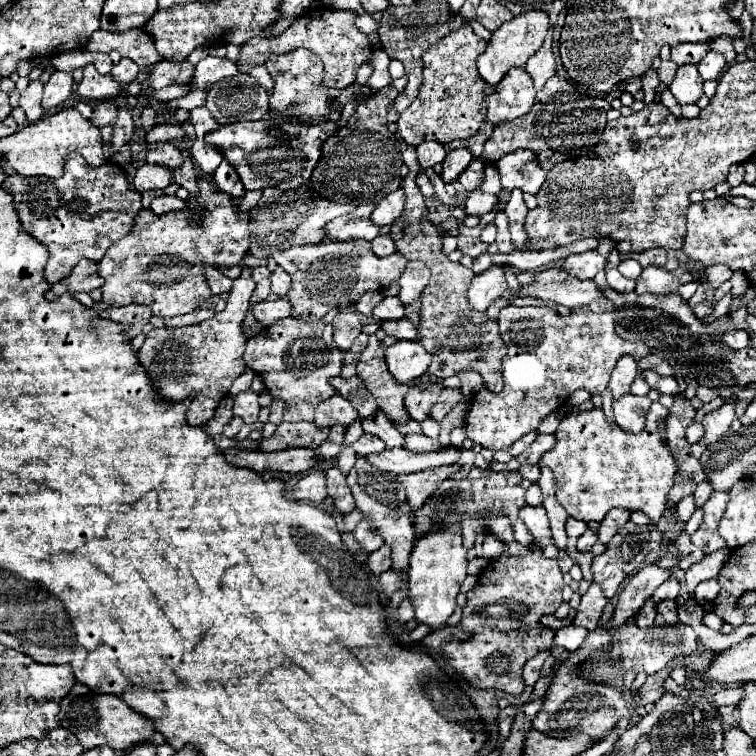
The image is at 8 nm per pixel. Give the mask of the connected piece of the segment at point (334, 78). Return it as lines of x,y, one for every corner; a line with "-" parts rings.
314,7
308,9
292,27
288,27
284,33
280,33
274,39
262,39
254,37
254,41
248,41
246,45
240,47
240,57
236,61
240,73
248,73
252,67
262,65
270,55
282,55
290,53
294,49
310,49
316,55
320,55
324,63
324,79
322,85
334,87
334,89
344,89
354,83
356,71
360,69
362,63
368,63
372,55
372,47
368,37
356,29
354,25
356,13
352,11
338,11
338,9
328,9
328,7

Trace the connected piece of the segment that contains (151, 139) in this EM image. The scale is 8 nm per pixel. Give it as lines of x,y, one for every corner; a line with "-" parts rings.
156,125
152,127
150,133
146,133
146,141
148,143
156,143
156,141
186,141
188,133
180,127
180,125

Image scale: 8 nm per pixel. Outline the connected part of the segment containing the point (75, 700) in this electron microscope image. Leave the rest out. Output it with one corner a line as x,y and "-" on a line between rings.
76,683
74,689
62,699
60,703
60,713
58,713
58,721
64,729
70,729
80,745
84,749
94,749
94,747
102,747
108,745
114,751
124,751
128,747
132,747
134,743
148,739
154,733
154,725
150,719
134,713
128,709
128,705
114,695
98,695
92,693
86,685

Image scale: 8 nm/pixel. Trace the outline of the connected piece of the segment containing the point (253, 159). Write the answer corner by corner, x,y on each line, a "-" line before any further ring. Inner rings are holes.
240,121
222,125
218,131
208,133
206,143
222,149
224,157
240,175
246,191
262,191
266,187
278,187
286,191
308,183
318,159
322,157
322,145
328,135
334,135
334,131
336,125
332,121
322,121
316,125
270,125
270,121
-
270,129
278,129
278,133
272,135

